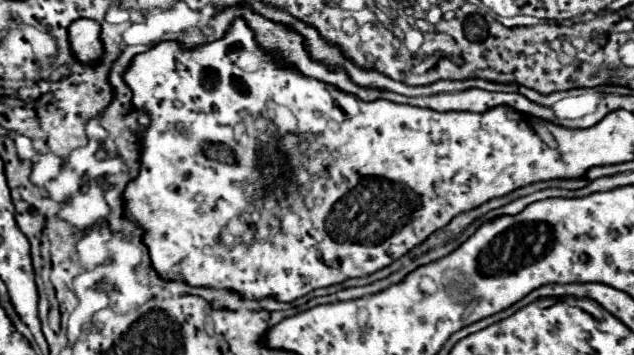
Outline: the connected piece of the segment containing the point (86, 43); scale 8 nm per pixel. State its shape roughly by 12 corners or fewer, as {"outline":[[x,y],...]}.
{"outline":[[75,20],[69,42],[75,58],[95,64],[103,56],[101,26]]}

